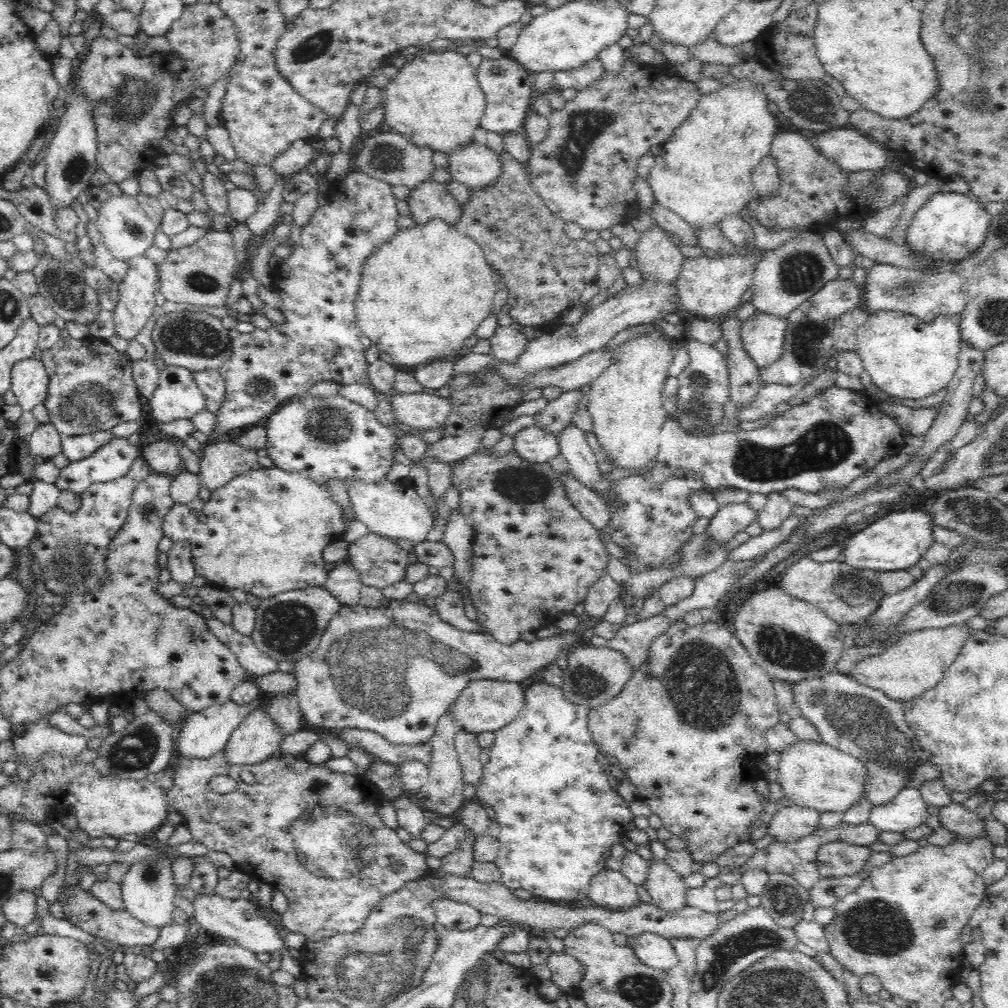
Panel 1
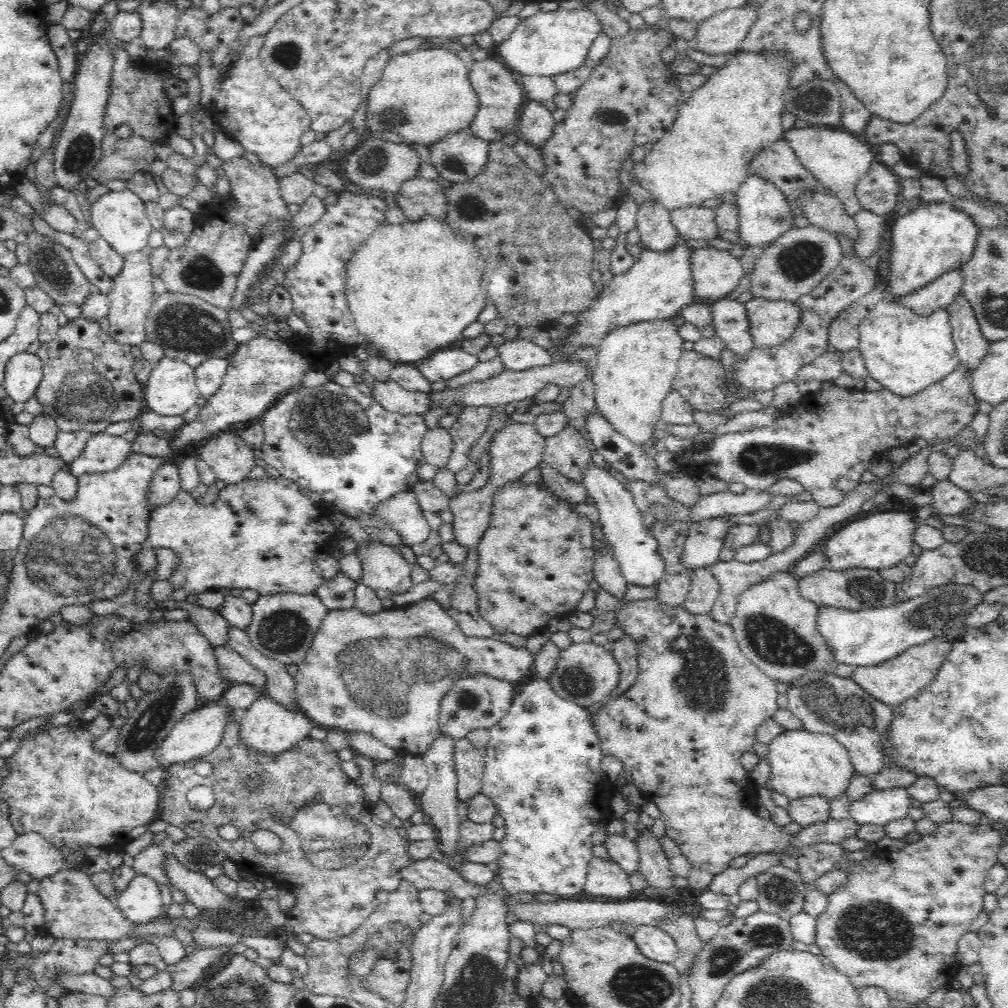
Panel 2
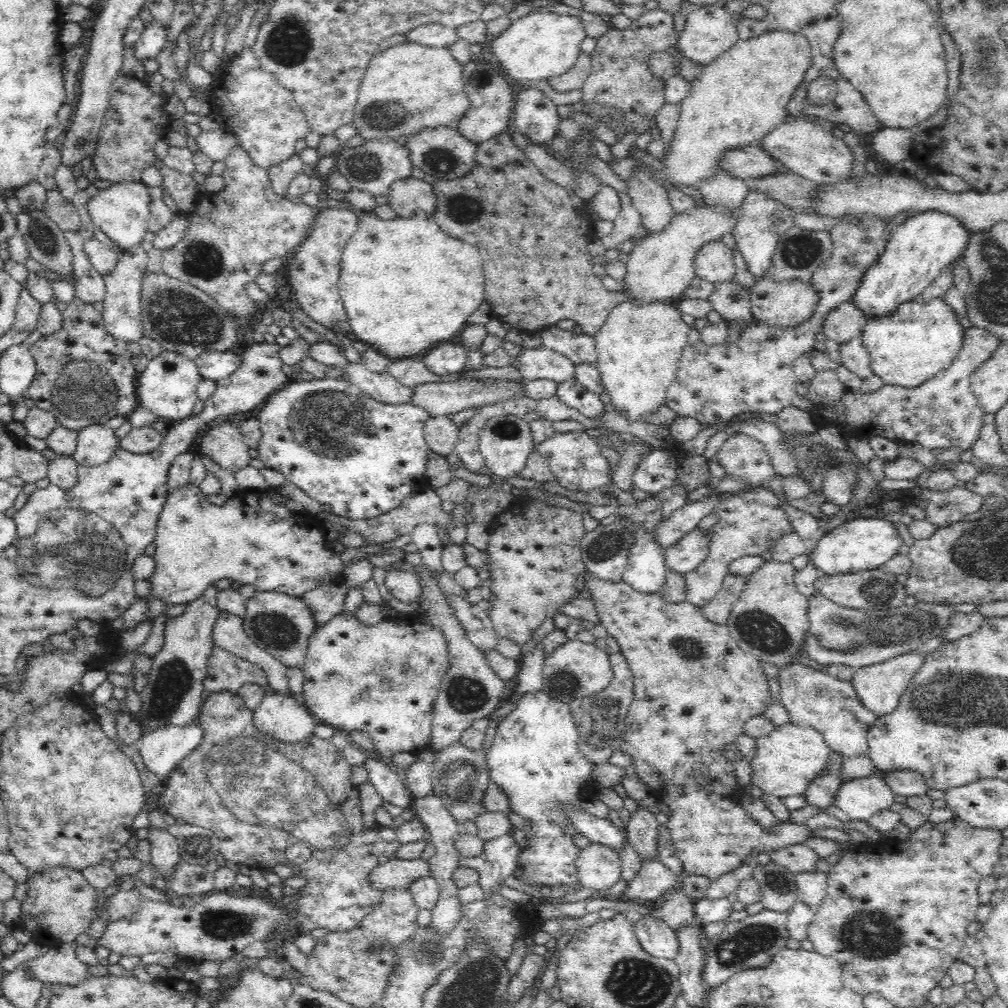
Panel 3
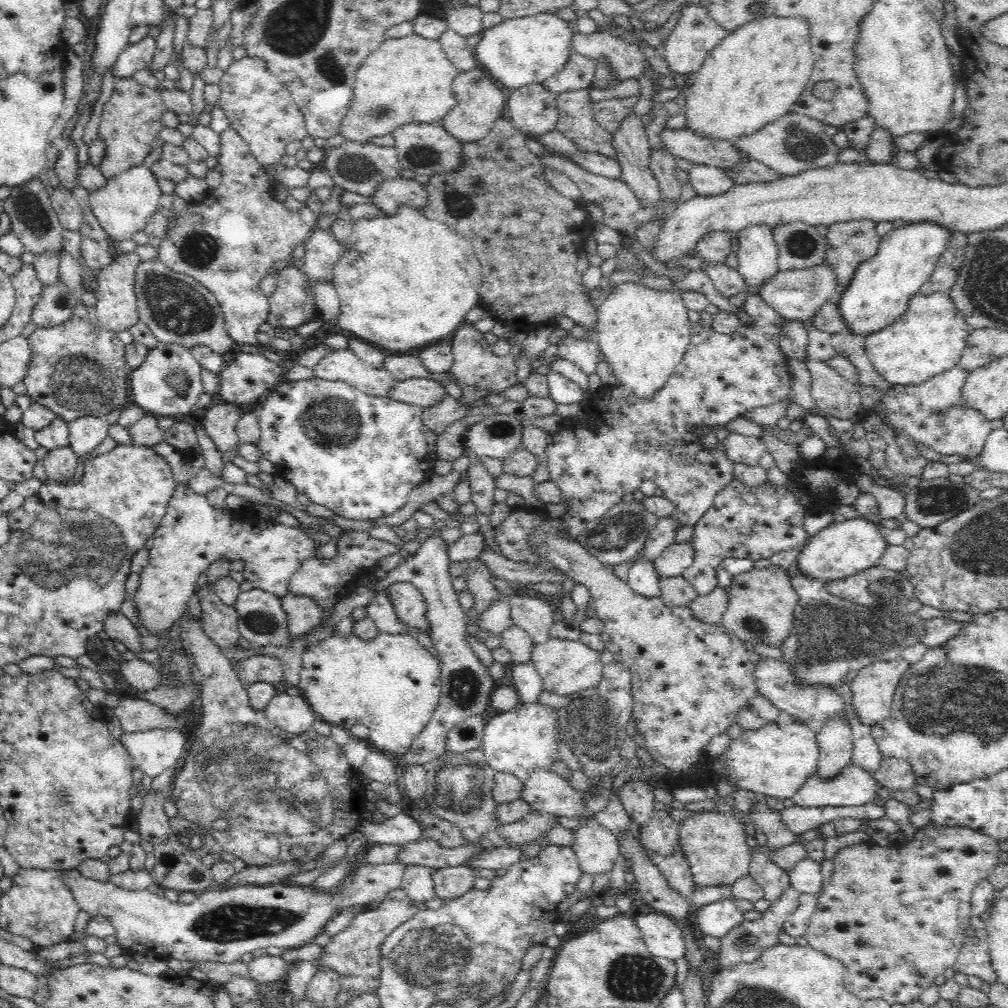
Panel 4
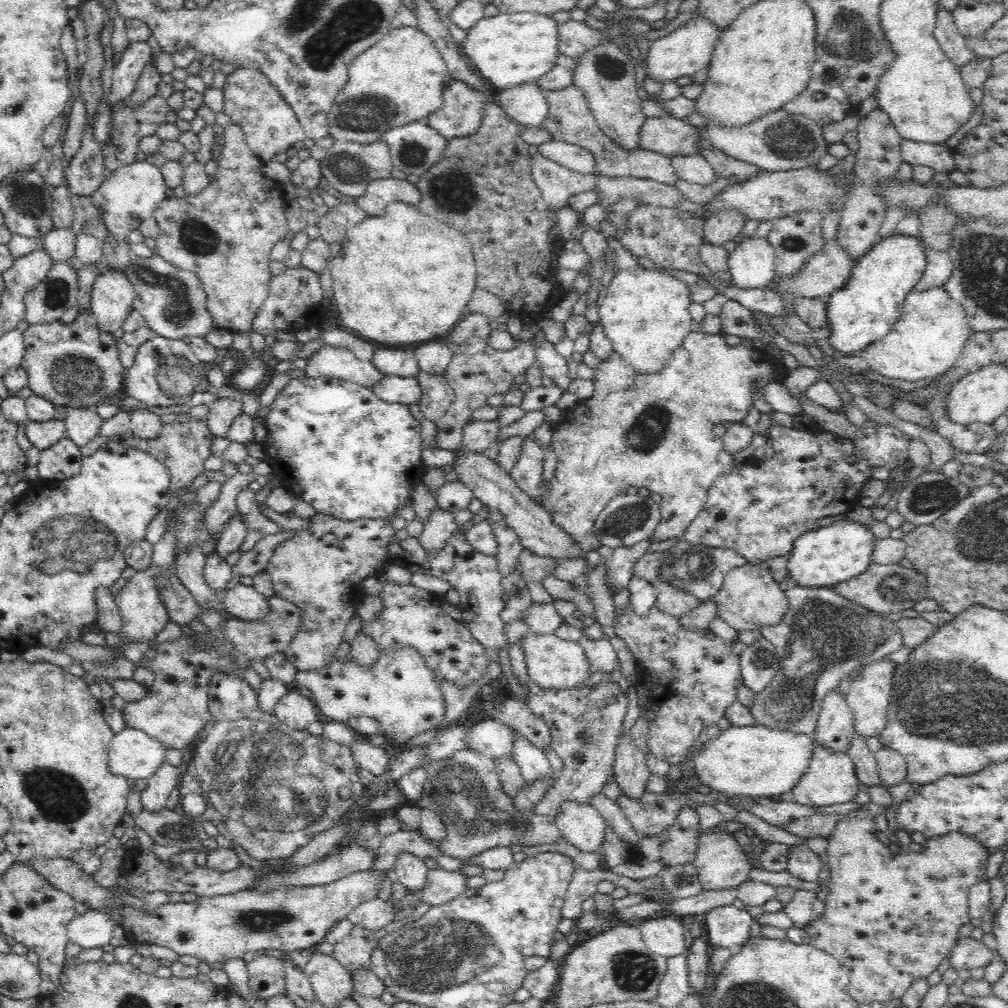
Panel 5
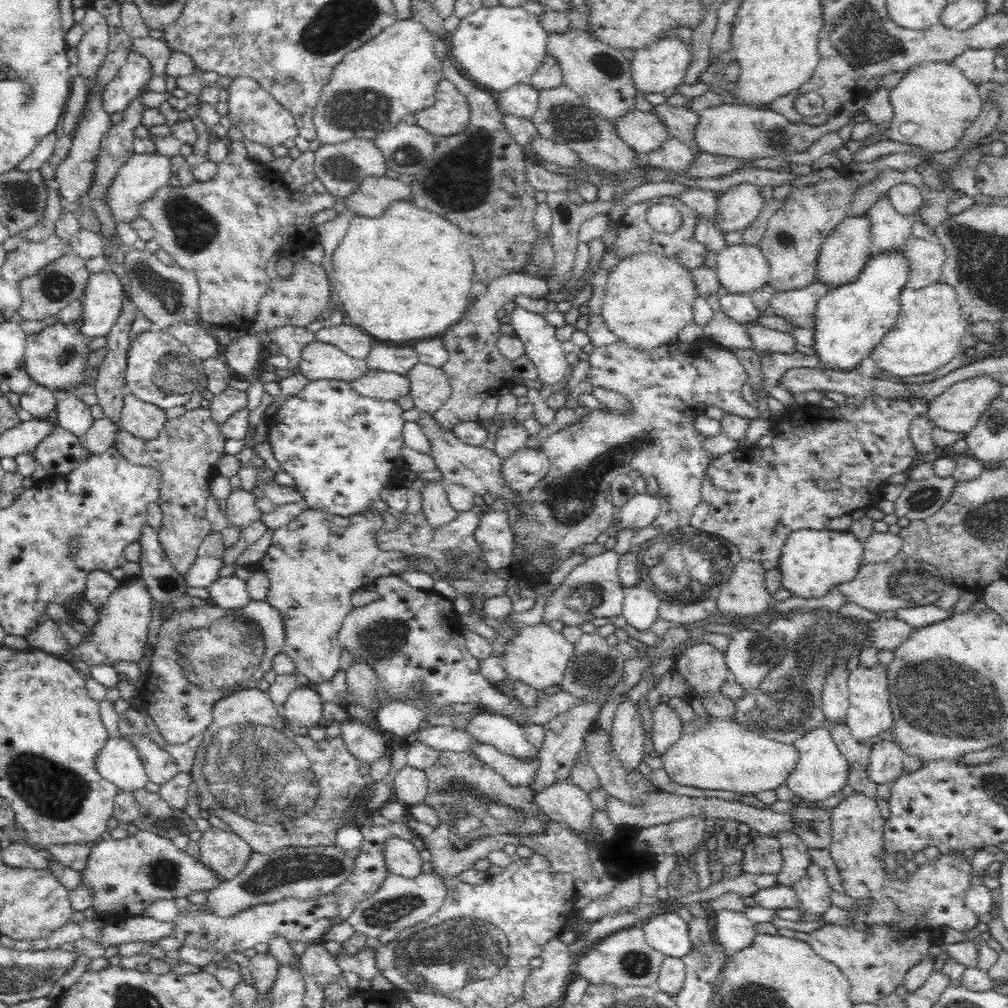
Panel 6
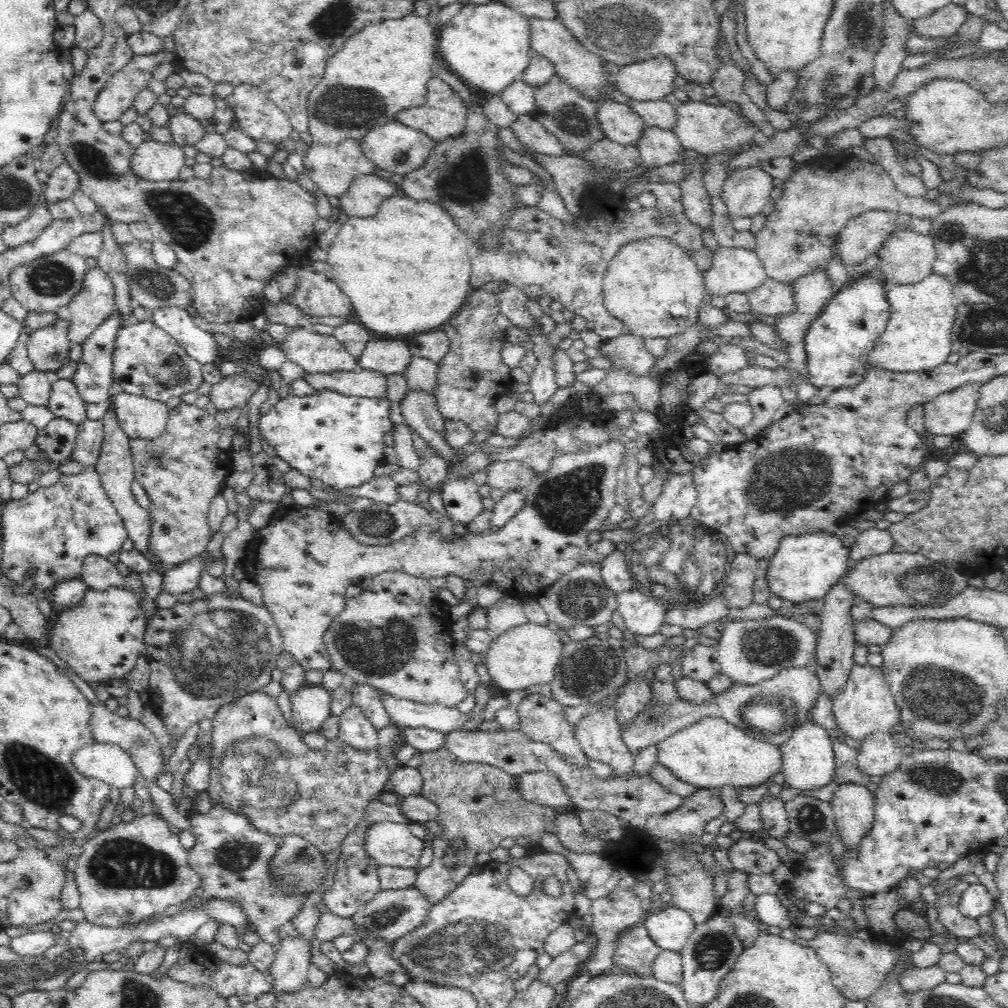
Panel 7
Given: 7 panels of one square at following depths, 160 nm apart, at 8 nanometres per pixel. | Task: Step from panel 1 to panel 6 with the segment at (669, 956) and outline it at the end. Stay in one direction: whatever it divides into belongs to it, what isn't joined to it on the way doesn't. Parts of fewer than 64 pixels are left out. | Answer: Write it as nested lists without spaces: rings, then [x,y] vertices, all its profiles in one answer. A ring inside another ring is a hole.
[[[669,909],[654,915],[641,923],[645,940],[652,948],[665,956],[682,959],[692,951],[689,936],[689,925],[678,915],[675,909]]]

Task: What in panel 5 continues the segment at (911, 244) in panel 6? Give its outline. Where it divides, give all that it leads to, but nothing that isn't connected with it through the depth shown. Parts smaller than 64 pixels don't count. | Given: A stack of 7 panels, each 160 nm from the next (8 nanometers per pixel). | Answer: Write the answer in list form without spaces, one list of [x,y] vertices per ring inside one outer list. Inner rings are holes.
[[[924,247],[924,253],[926,253],[926,270],[914,286],[913,290],[916,292],[922,292],[934,287],[944,287],[954,270],[954,263],[948,251]]]

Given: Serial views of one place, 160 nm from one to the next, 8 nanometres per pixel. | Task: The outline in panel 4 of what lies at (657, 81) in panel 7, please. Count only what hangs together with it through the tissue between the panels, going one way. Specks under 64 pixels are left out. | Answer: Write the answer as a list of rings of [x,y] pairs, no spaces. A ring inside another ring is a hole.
[[[700,3],[687,5],[681,12],[681,18],[674,27],[671,35],[665,40],[664,49],[661,51],[662,56],[668,64],[668,68],[678,74],[690,74],[700,70],[704,59],[708,56],[708,52],[712,48],[716,48],[716,44],[720,44],[720,40],[724,40],[724,36],[729,33],[722,28],[708,13],[706,7]]]

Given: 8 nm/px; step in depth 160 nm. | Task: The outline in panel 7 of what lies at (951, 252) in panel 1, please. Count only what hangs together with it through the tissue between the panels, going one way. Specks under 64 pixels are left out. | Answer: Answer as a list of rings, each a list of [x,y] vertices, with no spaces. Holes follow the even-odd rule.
[[[878,270],[854,278],[836,292],[825,305],[824,311],[812,322],[801,349],[807,358],[810,384],[821,393],[829,393],[828,389],[832,389],[833,392],[840,390],[840,388],[856,388],[864,380],[869,367],[867,364],[869,353],[874,349],[876,342],[887,328],[891,316],[884,284],[886,281]]]

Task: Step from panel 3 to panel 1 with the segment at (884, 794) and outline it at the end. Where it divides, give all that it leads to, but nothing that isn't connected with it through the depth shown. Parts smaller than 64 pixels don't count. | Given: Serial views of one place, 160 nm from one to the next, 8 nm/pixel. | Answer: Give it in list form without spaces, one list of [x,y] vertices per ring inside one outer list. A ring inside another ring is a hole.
[[[904,788],[896,799],[884,807],[874,807],[869,824],[881,832],[906,833],[925,826],[928,820],[928,805],[918,789]]]

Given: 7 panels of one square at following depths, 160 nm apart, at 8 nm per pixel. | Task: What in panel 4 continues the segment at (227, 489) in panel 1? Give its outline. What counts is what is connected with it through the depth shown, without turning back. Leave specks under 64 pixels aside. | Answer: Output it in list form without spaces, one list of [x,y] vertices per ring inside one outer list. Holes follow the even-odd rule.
[[[189,485],[174,489],[166,514],[153,537],[148,566],[140,574],[135,604],[144,630],[147,628],[150,634],[158,637],[187,612],[198,576],[207,572],[208,566],[216,560],[244,560],[245,580],[250,580],[253,588],[282,598],[290,593],[288,580],[304,564],[304,560],[316,556],[319,544],[310,533],[298,527],[259,518],[252,504],[238,511],[214,507],[206,495],[194,492]]]

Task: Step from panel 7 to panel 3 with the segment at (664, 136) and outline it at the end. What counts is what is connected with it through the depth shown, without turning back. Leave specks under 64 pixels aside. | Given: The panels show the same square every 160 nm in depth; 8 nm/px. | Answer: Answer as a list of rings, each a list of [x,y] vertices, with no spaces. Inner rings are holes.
[[[718,170],[712,178],[698,182],[697,188],[708,206],[725,206],[734,210],[741,206],[750,185],[726,171]]]

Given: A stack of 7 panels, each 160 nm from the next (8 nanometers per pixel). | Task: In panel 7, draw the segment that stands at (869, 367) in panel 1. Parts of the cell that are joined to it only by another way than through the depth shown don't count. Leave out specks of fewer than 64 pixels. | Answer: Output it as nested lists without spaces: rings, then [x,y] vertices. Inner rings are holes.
[[[933,272],[916,284],[889,287],[886,299],[891,316],[887,328],[869,353],[867,364],[891,372],[928,371],[945,364],[952,353],[952,330],[960,304],[951,280]]]

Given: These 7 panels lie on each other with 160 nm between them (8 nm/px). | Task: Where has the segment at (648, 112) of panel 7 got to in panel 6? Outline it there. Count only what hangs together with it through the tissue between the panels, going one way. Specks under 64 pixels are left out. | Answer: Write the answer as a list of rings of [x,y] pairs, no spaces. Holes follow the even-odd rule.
[[[666,102],[654,107],[655,116],[666,124],[670,136],[687,144],[696,155],[703,153],[696,146],[696,139],[694,139],[694,130],[696,130],[696,124],[700,119],[699,114],[692,112],[691,109],[672,106]]]

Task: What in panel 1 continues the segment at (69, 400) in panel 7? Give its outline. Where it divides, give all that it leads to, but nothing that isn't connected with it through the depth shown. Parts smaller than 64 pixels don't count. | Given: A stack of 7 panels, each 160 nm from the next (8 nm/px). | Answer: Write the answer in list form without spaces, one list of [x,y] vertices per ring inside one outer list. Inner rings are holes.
[[[112,438],[93,456],[60,469],[54,483],[59,490],[71,490],[81,496],[94,482],[111,481],[126,474],[140,457],[140,449],[126,439]]]

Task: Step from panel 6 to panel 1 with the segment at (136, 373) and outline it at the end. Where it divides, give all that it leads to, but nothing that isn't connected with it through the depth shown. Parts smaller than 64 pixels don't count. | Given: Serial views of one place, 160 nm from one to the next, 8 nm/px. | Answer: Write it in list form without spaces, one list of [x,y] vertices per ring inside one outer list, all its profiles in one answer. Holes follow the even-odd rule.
[[[165,366],[159,372],[159,384],[154,392],[154,397],[146,403],[150,414],[157,422],[180,421],[182,418],[190,420],[196,414],[200,414],[206,408],[206,398],[198,387],[193,372],[188,369],[176,366]]]

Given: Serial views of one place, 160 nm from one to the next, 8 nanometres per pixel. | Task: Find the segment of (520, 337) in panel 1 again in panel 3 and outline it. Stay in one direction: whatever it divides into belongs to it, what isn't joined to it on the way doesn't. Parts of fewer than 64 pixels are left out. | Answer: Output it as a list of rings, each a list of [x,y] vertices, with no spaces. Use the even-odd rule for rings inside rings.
[[[523,348],[515,361],[524,380],[549,379],[558,384],[575,380],[576,364],[550,348]]]

